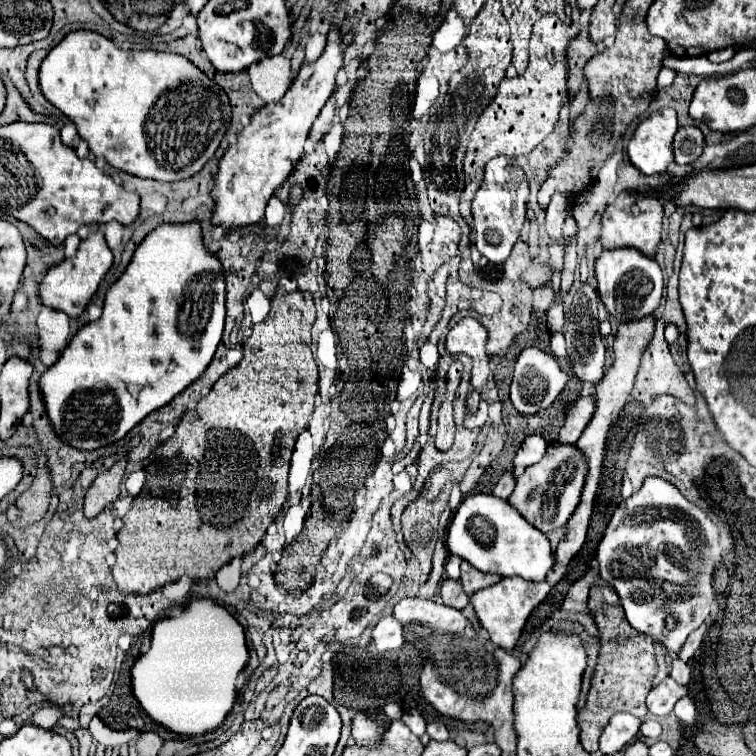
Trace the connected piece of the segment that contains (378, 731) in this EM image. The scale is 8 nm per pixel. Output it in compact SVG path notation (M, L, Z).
M358 712L358 716L352 720L352 736L356 740L356 744L362 746L374 746L374 742L382 736L384 728L380 724L376 724L374 720L370 720L366 716L366 712Z

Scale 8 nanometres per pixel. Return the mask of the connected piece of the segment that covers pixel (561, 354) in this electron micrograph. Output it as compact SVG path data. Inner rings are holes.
M556 332L550 338L550 350L558 360L566 360L566 344L564 344L564 334Z

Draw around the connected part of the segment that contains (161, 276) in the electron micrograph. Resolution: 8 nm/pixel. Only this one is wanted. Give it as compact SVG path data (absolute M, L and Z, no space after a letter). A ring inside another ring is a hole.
M198 220L160 224L136 248L124 274L110 286L100 320L86 324L64 354L40 378L46 412L60 440L80 450L118 442L150 412L162 408L198 380L220 344L226 318L226 282L222 262L204 246Z

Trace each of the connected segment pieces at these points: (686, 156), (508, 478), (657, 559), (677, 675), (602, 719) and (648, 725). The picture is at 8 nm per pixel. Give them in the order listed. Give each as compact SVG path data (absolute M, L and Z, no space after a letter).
M682 126L674 136L674 162L692 164L704 150L704 134L698 126Z
M506 472L506 474L496 482L492 494L498 496L498 498L502 498L502 500L508 500L508 496L510 496L512 490L514 490L514 484L516 484L516 480L514 480L512 472Z
M648 476L642 488L622 500L612 514L604 538L598 544L596 560L600 576L664 576L664 584L684 586L684 598L674 598L676 606L668 606L664 634L654 638L678 654L688 634L710 614L714 602L714 568L722 560L718 538L718 526L702 508L686 500L668 480Z
M674 658L672 660L672 672L670 672L670 676L678 682L678 684L688 684L688 680L690 680L690 668L686 666L686 662L682 662L680 658Z
M594 586L590 590L590 614L596 620L596 626L600 630L600 656L598 666L592 676L592 688L586 700L586 706L578 712L578 726L580 726L580 742L586 752L598 750L598 738L602 728L608 724L608 720L618 712L628 712L638 716L640 720L646 718L646 696L652 690L652 680L658 672L656 662L656 650L654 640L638 630L634 630L624 612L622 602L618 600L618 594L610 586Z
M646 720L646 722L642 724L642 728L640 728L640 734L642 734L644 738L656 740L656 738L662 734L662 726L660 726L660 722L656 722L656 720Z

